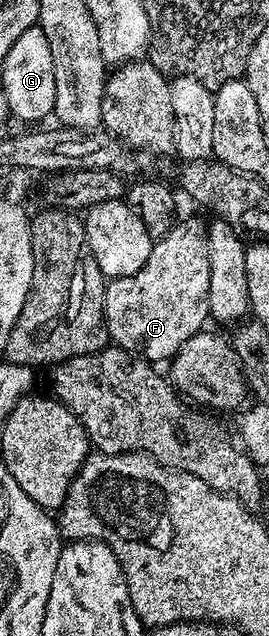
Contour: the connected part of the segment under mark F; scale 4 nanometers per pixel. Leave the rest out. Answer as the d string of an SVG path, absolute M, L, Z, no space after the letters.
M177 224L165 238L157 238L152 243L150 260L134 276L111 279L104 287L104 319L108 337L115 345L130 352L141 351L142 356L151 356L163 363L190 340L190 336L205 329L204 321L209 321L208 293L210 292L210 260L208 243L195 242L188 230Z

